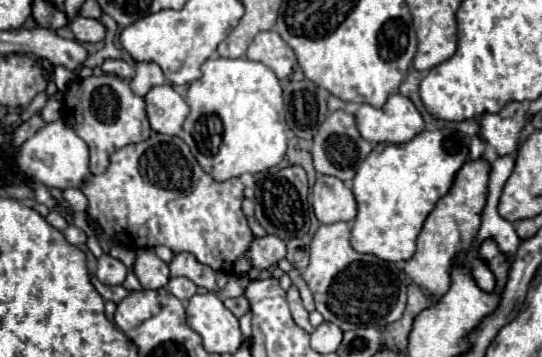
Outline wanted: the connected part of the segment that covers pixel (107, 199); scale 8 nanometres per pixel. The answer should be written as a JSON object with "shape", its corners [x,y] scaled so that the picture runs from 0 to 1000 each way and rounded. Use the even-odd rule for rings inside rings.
{"shape":[[[280,375],[258,403],[240,403],[214,420],[203,437],[203,465],[181,493],[162,493],[151,521],[151,543],[162,555],[162,605],[166,616],[196,655],[203,672],[221,672],[244,700],[277,700],[284,689],[306,689],[321,711],[347,706],[369,739],[387,745],[399,762],[454,773],[465,745],[454,723],[454,700],[469,672],[469,655],[458,633],[458,616],[446,594],[450,515],[439,499],[399,510],[391,504],[362,454],[343,398],[328,381]]]}

